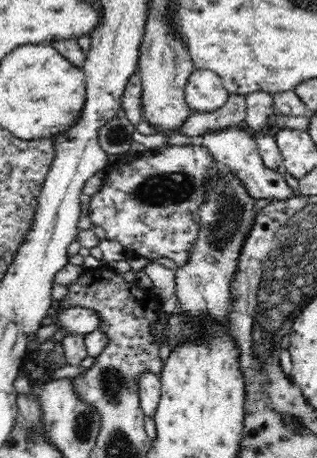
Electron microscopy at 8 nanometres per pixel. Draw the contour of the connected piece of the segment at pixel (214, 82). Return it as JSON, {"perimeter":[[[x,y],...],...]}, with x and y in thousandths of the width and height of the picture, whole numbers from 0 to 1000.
{"perimeter":[[[615,151],[593,175],[587,223],[609,245],[672,242],[716,223],[722,205],[691,164],[662,153]]]}

